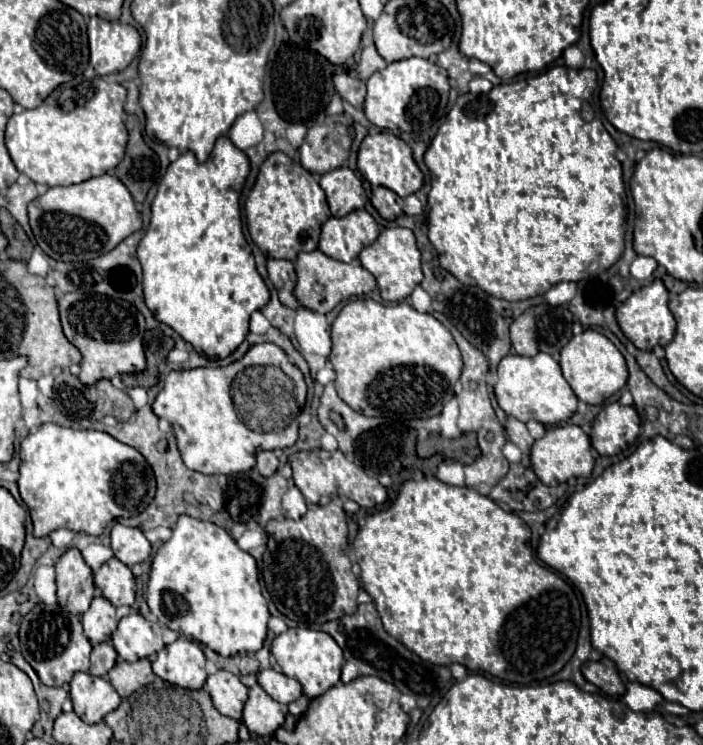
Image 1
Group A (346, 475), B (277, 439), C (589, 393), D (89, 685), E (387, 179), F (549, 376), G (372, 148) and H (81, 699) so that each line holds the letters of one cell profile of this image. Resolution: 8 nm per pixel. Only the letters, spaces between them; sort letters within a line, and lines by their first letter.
A
B
C
D H
E G
F

